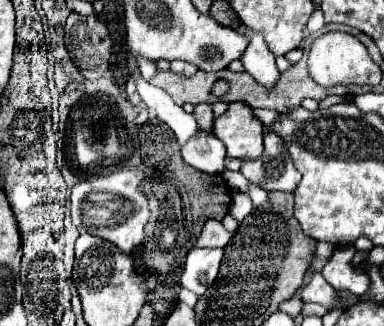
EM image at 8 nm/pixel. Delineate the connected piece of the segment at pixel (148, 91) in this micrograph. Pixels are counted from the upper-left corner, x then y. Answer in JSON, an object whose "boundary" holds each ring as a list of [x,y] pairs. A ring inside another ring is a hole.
{"boundary":[[[140,77],[138,79],[138,93],[140,93],[142,101],[146,103],[146,107],[150,111],[154,111],[156,117],[160,121],[164,121],[174,131],[176,141],[178,141],[180,147],[184,147],[196,135],[198,125],[194,121],[194,115],[188,115],[182,107],[178,107],[166,91],[162,91],[162,89],[146,83]]]}

